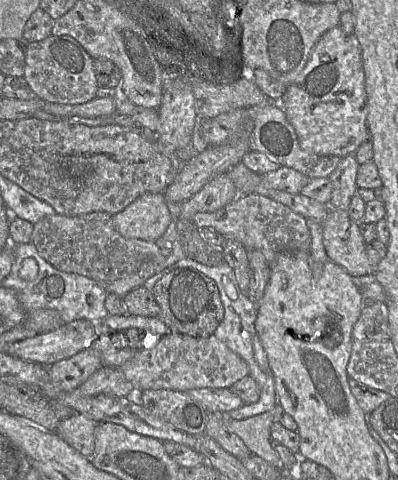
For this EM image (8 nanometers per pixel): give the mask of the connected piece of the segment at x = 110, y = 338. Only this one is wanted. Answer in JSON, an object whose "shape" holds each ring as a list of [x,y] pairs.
{"shape":[[[124,331],[100,332],[92,347],[100,354],[102,366],[120,367],[139,351],[130,346]]]}

